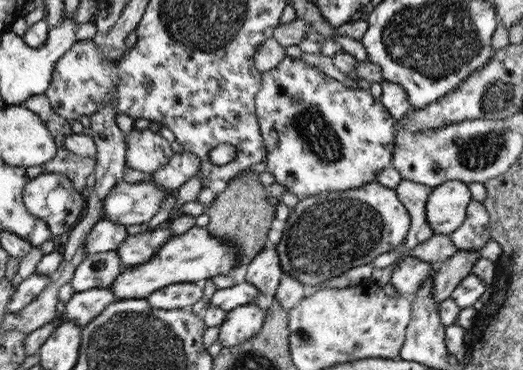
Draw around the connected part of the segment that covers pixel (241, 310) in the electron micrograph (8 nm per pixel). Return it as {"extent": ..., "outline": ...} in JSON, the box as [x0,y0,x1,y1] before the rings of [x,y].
{"extent":[218,302,266,349],"outline":[[[252,302],[243,306],[237,306],[226,314],[225,321],[220,325],[218,342],[223,348],[231,349],[248,342],[264,324],[266,310],[262,310]]]}

